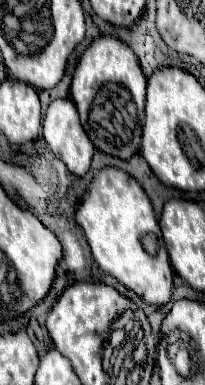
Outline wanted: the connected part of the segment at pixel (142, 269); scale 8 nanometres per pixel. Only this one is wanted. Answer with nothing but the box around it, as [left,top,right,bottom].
[76,167,174,305]

